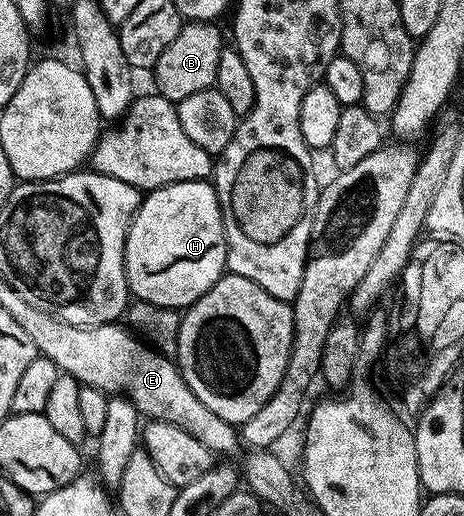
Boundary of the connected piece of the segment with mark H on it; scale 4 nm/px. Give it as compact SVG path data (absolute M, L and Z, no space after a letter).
M209 179L172 182L163 188L147 191L130 224L124 258L126 281L135 301L175 310L185 310L196 303L226 272L226 235L222 225L222 207L213 183Z

